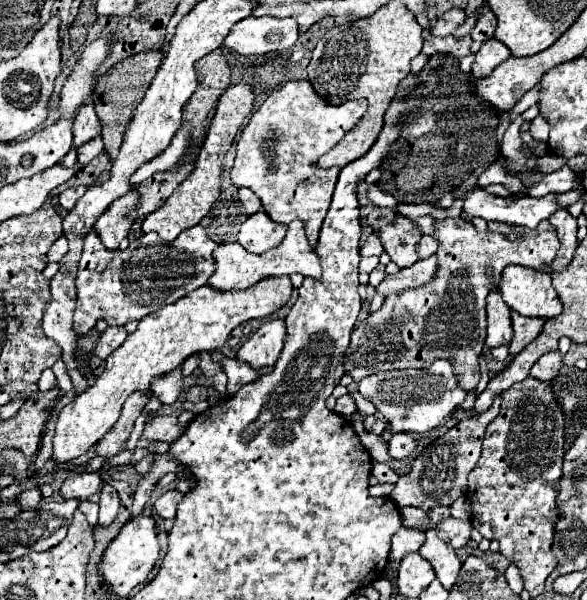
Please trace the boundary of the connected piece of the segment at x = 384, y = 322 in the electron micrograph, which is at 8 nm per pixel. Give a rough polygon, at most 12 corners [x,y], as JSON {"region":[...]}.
{"region":[[434,221],[436,279],[352,331],[344,371],[452,359],[480,379],[486,295],[510,263],[550,267],[550,223],[518,239]]}

